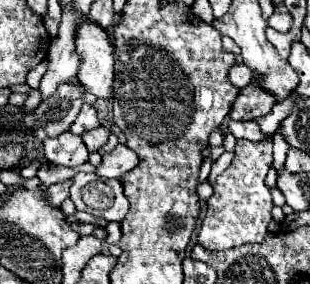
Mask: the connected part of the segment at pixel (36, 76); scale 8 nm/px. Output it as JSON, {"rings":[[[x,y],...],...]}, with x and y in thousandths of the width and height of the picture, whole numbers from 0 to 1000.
{"rings":[[[129,218],[110,246],[97,246],[97,254],[90,254],[90,275],[84,275],[90,303],[116,317],[116,310],[129,303],[129,275],[142,268],[142,254],[148,254],[148,225],[142,225],[142,218]]]}

